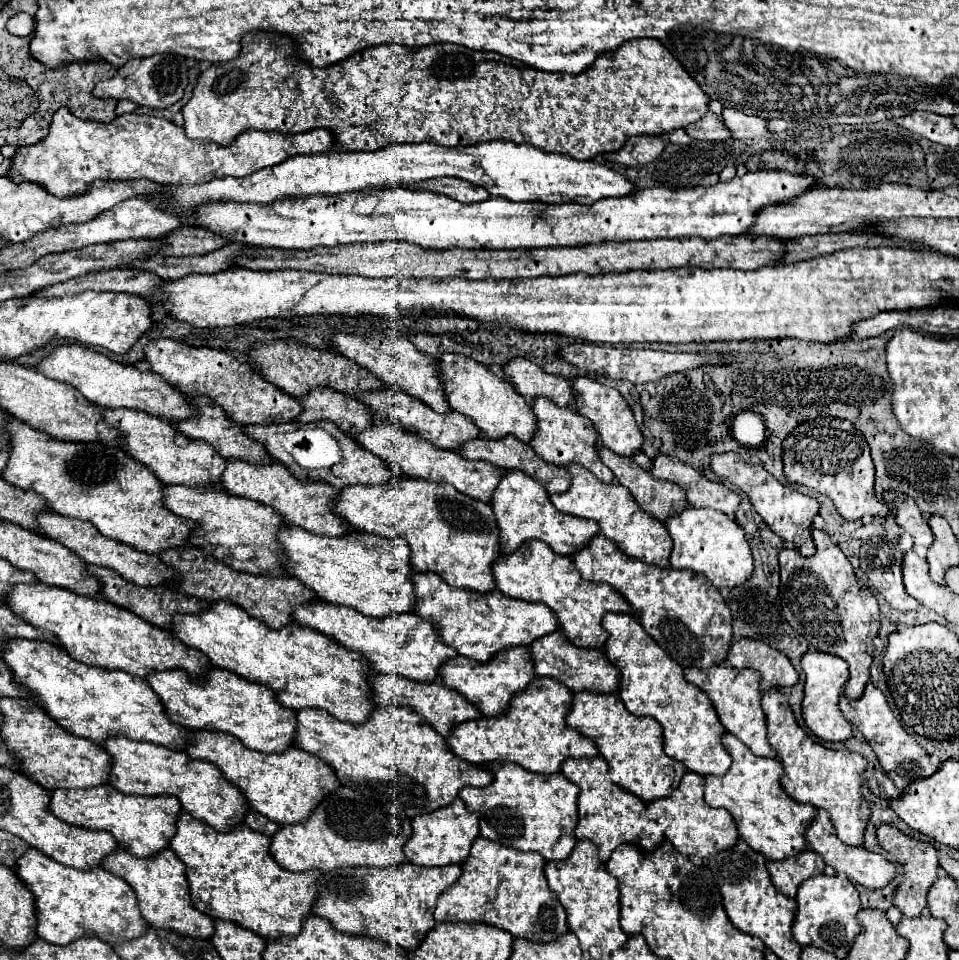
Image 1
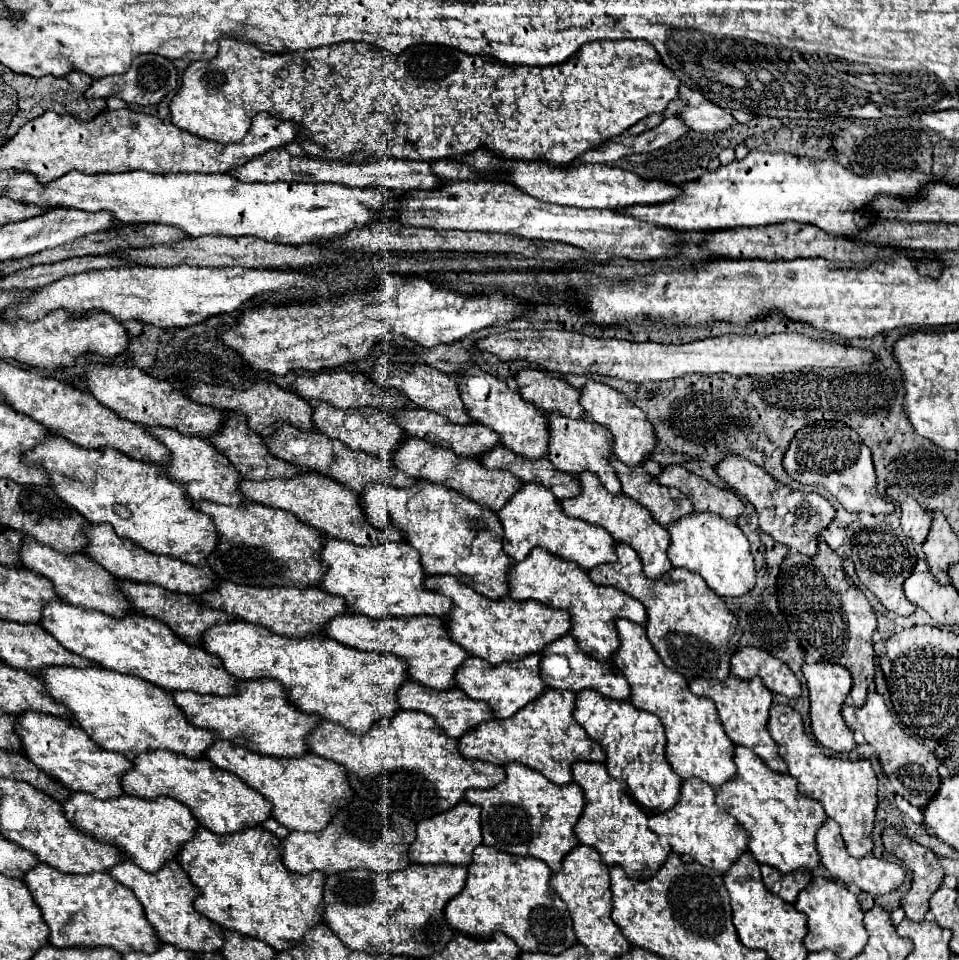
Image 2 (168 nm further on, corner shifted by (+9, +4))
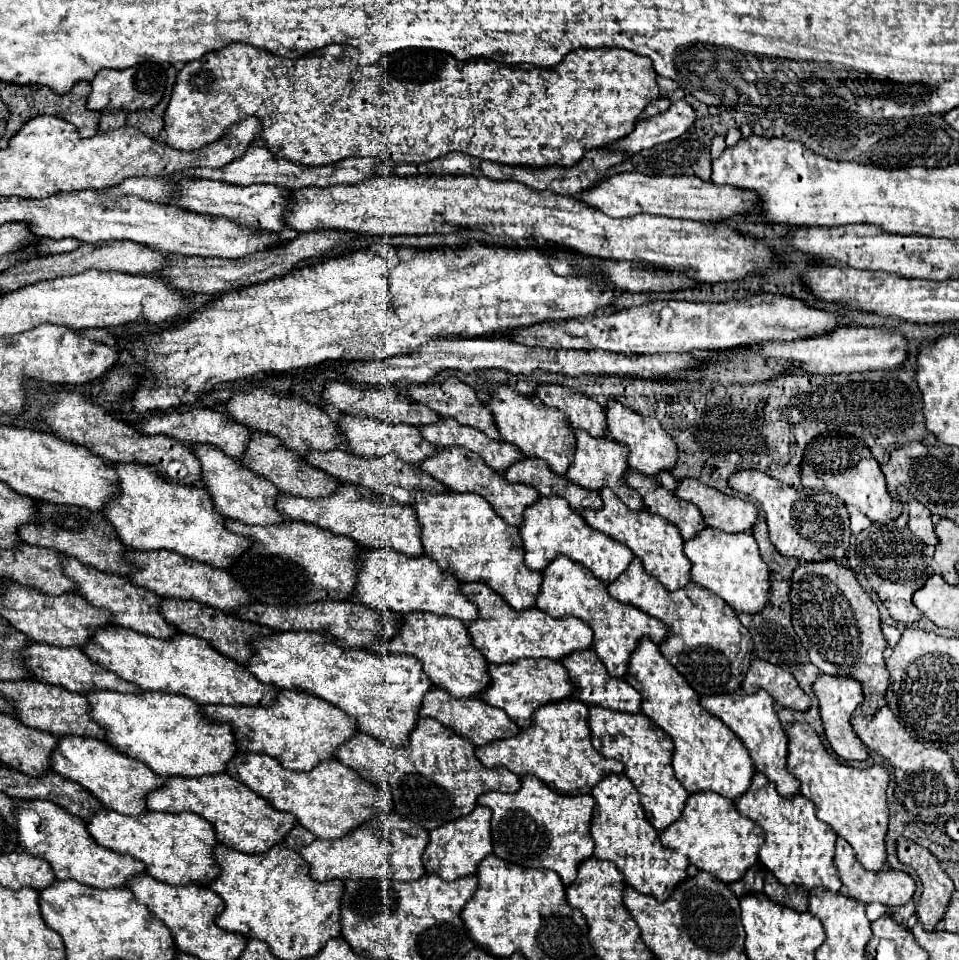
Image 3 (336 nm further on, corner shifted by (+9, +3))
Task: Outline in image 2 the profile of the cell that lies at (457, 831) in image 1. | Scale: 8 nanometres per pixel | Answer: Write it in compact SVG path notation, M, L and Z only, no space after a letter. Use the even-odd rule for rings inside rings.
M461 802L455 808L441 812L437 816L425 818L417 824L417 838L409 846L409 860L415 864L463 864L471 862L473 848L481 844L481 824L479 824L479 806Z

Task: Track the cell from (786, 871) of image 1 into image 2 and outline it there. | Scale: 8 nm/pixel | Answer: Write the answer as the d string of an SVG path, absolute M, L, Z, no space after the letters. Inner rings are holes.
M761 864L761 876L763 876L763 884L779 898L783 898L785 902L793 904L795 896L811 882L811 872L807 870L795 870L795 872L779 872L777 868L769 866L769 864Z

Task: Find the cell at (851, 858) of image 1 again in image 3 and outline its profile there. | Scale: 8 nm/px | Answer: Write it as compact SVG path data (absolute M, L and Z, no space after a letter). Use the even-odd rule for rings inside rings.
M837 839L837 851L835 851L835 865L839 869L839 877L845 885L845 889L849 891L849 895L861 903L883 903L883 905L889 905L889 907L899 907L899 905L905 905L913 899L913 893L915 893L915 881L903 873L903 871L895 871L895 869L887 869L883 873L871 873L869 869L865 869L851 845L845 841L845 839Z

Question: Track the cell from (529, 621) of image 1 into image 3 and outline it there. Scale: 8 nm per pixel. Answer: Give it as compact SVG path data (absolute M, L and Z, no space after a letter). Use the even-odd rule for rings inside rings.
M463 583L461 591L477 605L479 617L469 623L469 633L473 645L485 655L489 663L511 663L525 657L531 659L551 659L561 661L575 651L585 651L593 647L593 631L587 623L575 617L561 617L553 619L541 609L527 609L517 611L509 607L493 589L483 583Z

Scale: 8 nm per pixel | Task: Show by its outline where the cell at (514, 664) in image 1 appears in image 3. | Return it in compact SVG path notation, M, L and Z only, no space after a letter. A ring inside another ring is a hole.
M523 659L507 665L489 665L489 675L491 675L491 685L479 697L489 705L503 709L511 717L511 721L515 721L521 729L531 727L535 709L547 703L573 699L573 693L575 693L569 673L563 665L559 665L559 661Z

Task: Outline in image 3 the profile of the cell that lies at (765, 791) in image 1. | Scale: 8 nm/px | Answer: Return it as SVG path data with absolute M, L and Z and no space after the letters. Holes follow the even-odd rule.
M755 773L749 791L735 799L735 807L765 829L765 845L759 851L759 861L775 875L777 881L783 885L799 885L803 893L809 893L815 887L823 887L833 893L841 891L843 883L837 867L833 865L837 833L817 819L817 809L807 797L795 795L793 799L785 799L777 793L775 783L763 777L763 773Z

